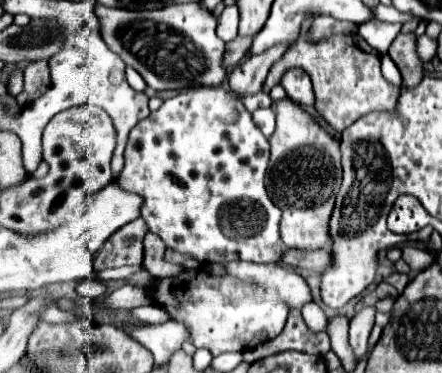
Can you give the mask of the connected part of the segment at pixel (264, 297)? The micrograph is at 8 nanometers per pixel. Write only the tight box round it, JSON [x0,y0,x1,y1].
[126,261,312,355]

